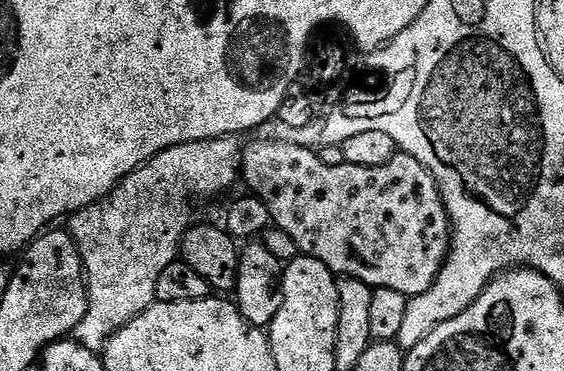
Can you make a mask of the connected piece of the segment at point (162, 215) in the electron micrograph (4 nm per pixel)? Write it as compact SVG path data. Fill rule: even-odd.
M231 135L229 137L213 137L207 141L193 141L192 143L180 143L176 147L168 147L164 152L156 154L150 161L144 162L139 169L132 171L122 182L110 192L109 197L104 201L98 202L96 205L90 206L88 209L82 209L79 213L73 214L68 221L68 232L74 237L76 247L82 256L82 266L86 268L86 294L88 295L88 311L84 315L84 319L80 319L80 323L75 327L73 336L79 345L88 347L93 353L101 354L107 343L121 331L124 326L132 319L136 319L136 315L143 313L149 305L154 304L156 295L156 279L160 279L164 267L168 267L172 262L179 260L180 246L182 244L183 235L190 230L192 218L190 218L190 204L197 197L214 197L217 193L222 193L225 189L230 189L240 177L240 144L239 138Z

